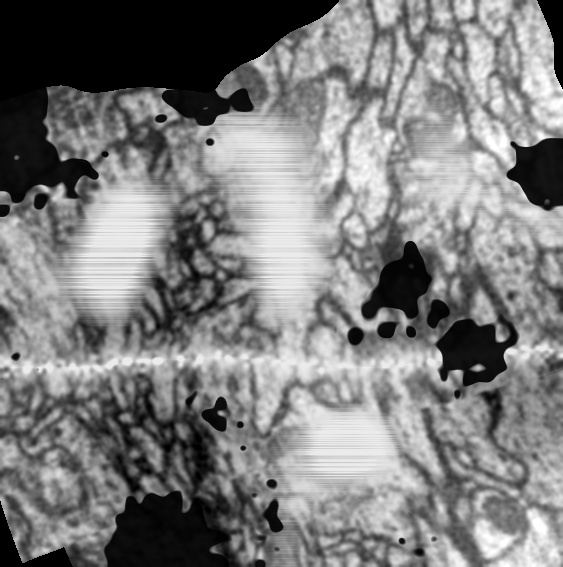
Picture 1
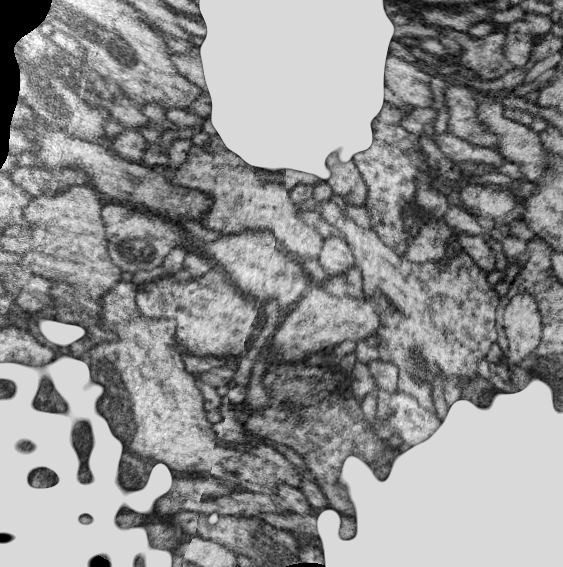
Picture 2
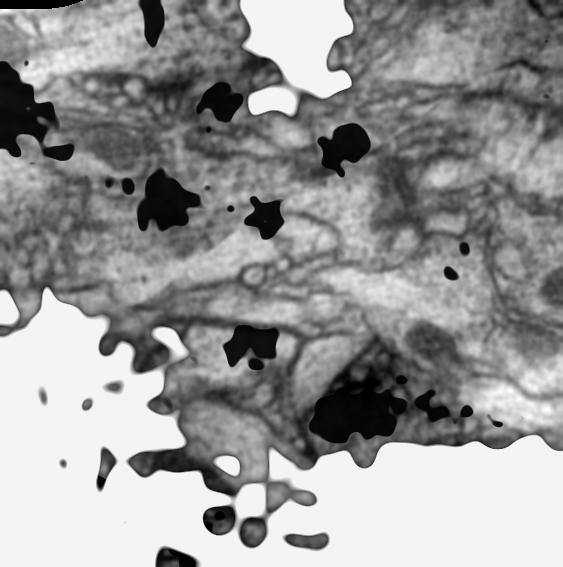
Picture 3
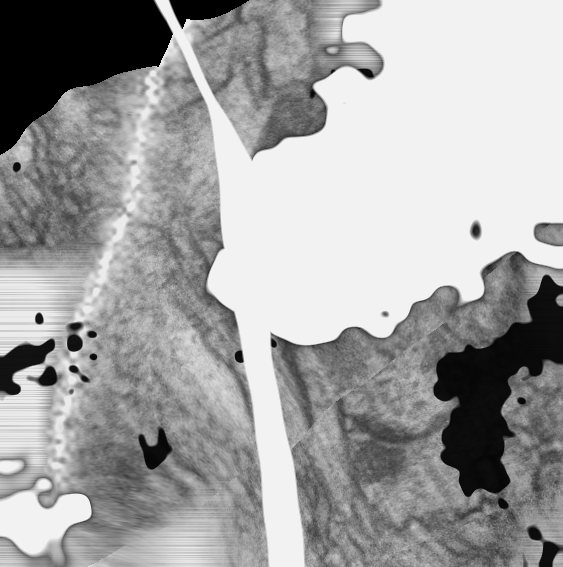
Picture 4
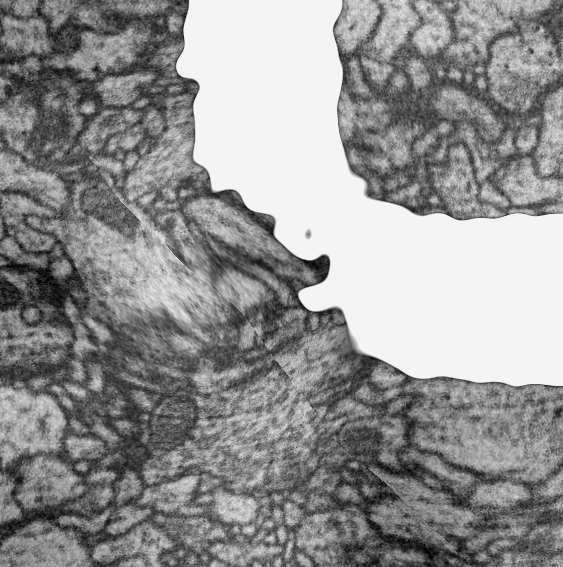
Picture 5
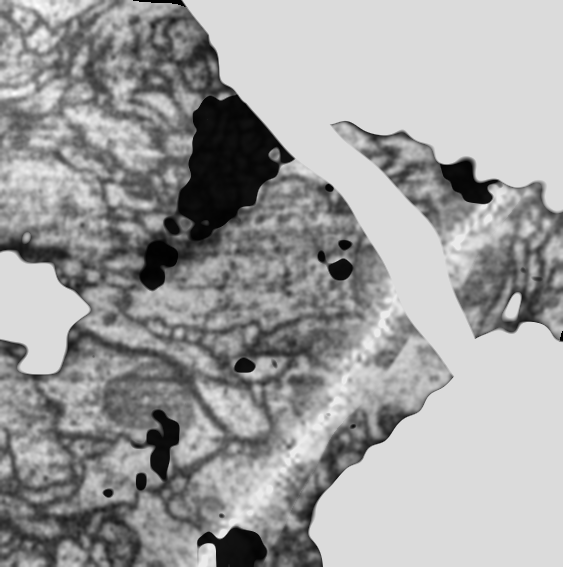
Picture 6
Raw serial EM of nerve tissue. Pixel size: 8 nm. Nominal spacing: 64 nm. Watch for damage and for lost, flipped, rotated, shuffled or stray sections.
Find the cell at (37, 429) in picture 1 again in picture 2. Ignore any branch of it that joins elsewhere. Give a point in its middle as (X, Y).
(453, 19)

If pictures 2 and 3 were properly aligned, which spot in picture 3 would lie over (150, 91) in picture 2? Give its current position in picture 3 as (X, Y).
(14, 196)

